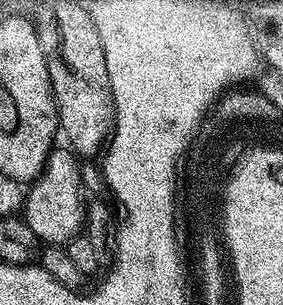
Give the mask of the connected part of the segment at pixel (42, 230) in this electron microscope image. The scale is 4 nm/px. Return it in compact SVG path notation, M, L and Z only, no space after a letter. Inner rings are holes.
M57 146L50 152L43 170L28 185L23 196L23 219L42 245L68 245L83 228L83 189L79 160L68 147Z

